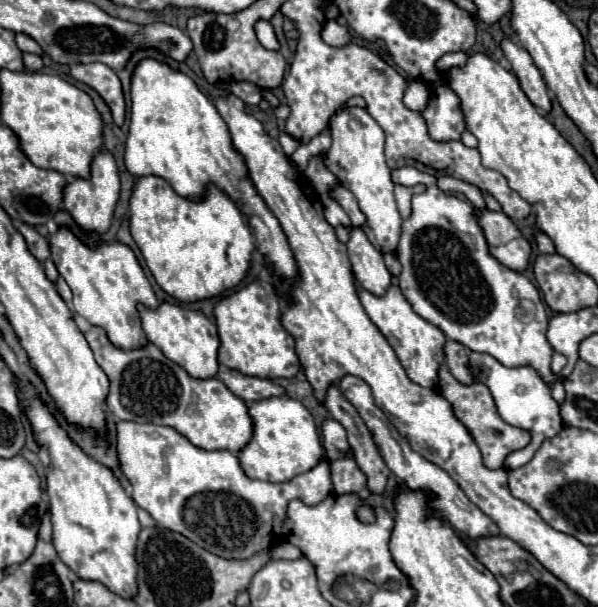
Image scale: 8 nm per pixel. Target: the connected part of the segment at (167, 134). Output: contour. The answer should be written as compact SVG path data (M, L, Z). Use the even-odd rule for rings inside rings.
M145 58L141 60L131 76L131 124L129 124L129 136L125 144L125 164L127 170L137 178L137 176L161 176L171 186L179 196L197 200L203 196L205 186L211 182L219 186L227 196L231 196L235 202L241 200L241 212L249 218L249 224L255 232L257 238L257 248L263 254L265 262L271 262L275 268L275 276L295 276L297 266L291 254L291 248L285 240L285 234L277 222L277 218L267 210L265 202L261 196L255 192L247 178L247 168L243 164L243 158L233 150L231 146L231 136L227 130L227 124L219 116L217 108L213 102L197 88L197 84L183 72L173 70L167 62L159 62L155 58Z

